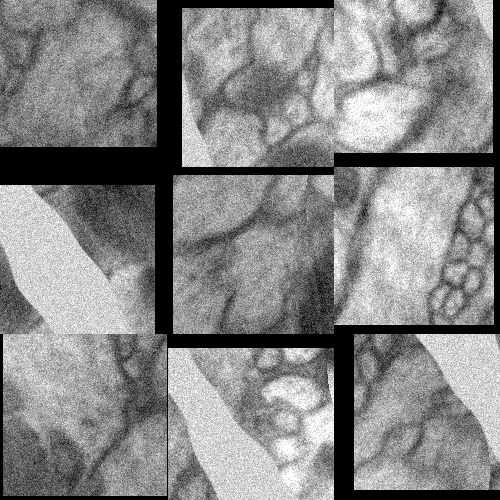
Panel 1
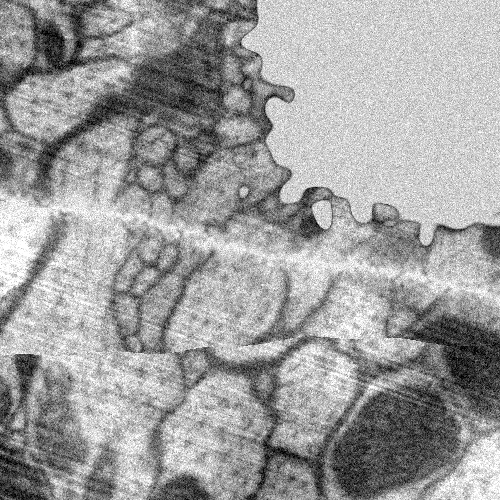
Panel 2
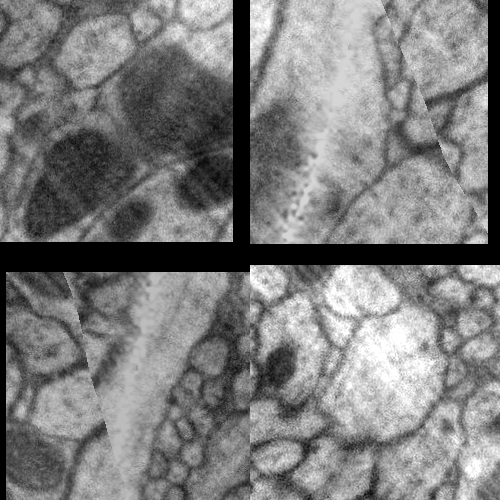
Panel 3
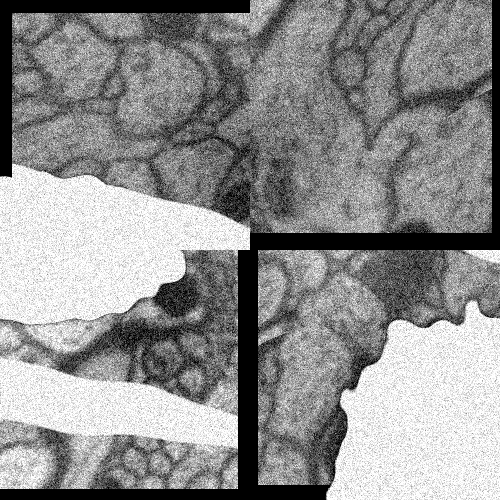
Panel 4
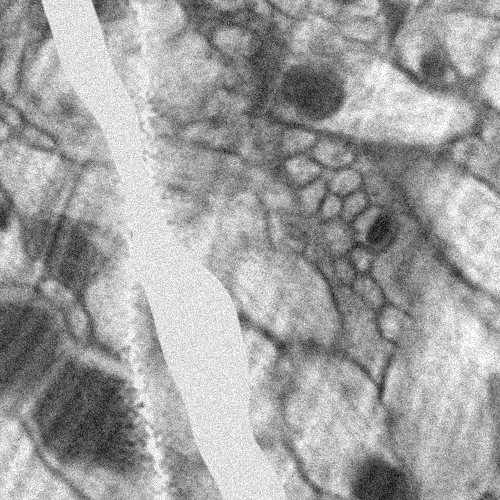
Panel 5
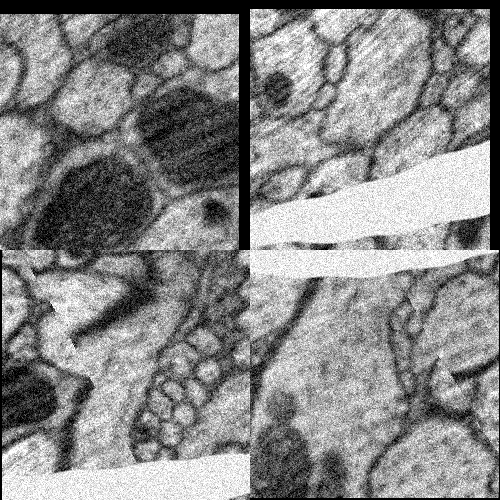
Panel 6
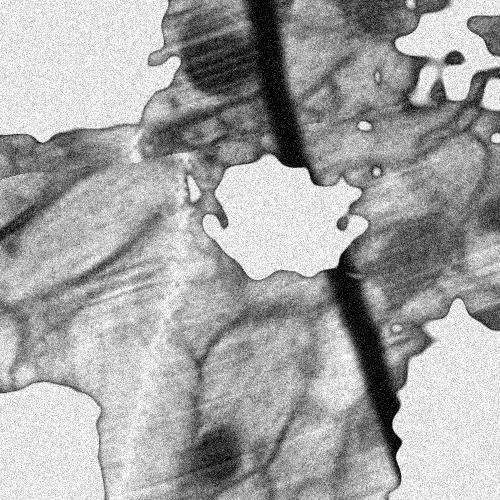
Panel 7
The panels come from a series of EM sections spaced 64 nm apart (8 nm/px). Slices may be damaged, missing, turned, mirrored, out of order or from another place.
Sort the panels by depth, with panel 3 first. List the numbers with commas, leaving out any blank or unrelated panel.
3, 1, 6, 2, 4, 5, 7

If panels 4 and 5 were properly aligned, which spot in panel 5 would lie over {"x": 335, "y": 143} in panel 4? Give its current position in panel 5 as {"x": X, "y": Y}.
{"x": 412, "y": 383}

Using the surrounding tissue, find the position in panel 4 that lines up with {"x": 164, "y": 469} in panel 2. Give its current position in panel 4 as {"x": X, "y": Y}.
{"x": 386, "y": 220}

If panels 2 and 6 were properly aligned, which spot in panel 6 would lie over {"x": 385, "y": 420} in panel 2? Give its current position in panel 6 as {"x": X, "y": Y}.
{"x": 83, "y": 185}

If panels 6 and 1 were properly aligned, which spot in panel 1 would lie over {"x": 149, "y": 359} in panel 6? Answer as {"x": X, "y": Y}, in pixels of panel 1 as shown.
{"x": 464, "y": 171}

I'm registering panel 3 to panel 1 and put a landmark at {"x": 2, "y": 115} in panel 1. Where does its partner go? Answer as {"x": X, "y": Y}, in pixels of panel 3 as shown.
{"x": 325, "y": 398}

